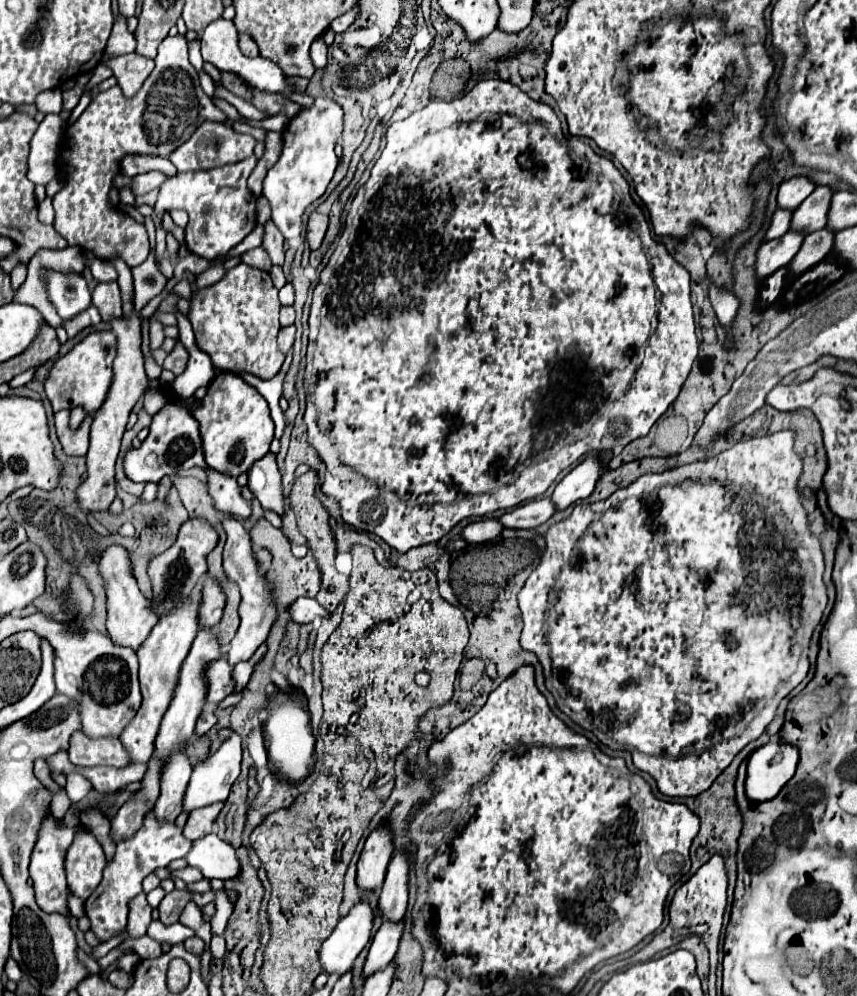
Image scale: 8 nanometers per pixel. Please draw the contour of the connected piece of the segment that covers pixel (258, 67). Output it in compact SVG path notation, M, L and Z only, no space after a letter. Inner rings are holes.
M216 19L214 23L210 23L204 29L204 33L202 33L202 59L212 63L222 73L224 71L236 73L248 87L254 87L256 91L262 91L262 93L290 93L290 91L294 91L292 83L288 81L288 77L284 75L284 71L276 63L272 63L270 59L262 59L262 57L252 59L252 57L242 55L242 51L238 47L238 31L236 31L232 21Z

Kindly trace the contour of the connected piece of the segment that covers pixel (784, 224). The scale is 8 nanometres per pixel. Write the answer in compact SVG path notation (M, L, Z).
M778 209L774 213L774 217L772 217L772 223L770 223L770 229L766 233L766 239L778 239L778 237L782 237L788 231L788 227L790 227L790 219L792 219L792 211Z

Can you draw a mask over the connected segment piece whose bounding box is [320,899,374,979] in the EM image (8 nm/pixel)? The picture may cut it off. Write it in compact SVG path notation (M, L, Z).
M360 899L346 917L338 921L332 935L324 941L320 949L322 969L332 977L340 979L360 955L360 951L370 941L370 931L374 925L374 909L368 899Z

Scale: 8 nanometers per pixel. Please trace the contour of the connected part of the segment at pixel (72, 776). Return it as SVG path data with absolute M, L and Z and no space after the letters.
M70 773L66 778L65 790L72 803L82 800L92 789L92 784L80 773Z

